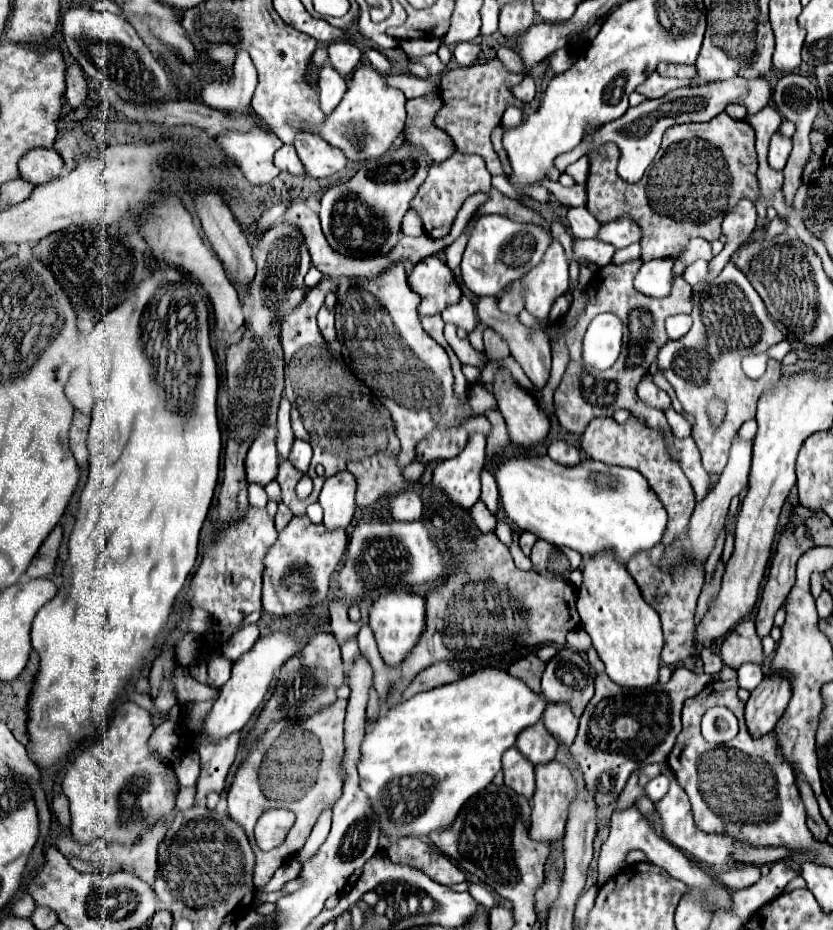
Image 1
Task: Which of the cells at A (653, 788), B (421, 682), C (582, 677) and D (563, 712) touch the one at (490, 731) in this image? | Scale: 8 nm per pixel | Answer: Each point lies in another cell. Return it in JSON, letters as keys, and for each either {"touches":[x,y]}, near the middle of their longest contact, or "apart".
{"A":"apart","B":{"touches":[432,687]},"C":{"touches":[544,697]},"D":{"touches":[544,711]}}

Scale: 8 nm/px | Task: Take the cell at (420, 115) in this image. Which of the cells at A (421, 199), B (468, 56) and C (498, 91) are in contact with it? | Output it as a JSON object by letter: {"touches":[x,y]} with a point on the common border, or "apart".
{"A":{"touches":[444,159]},"B":"apart","C":{"touches":[439,127]}}

